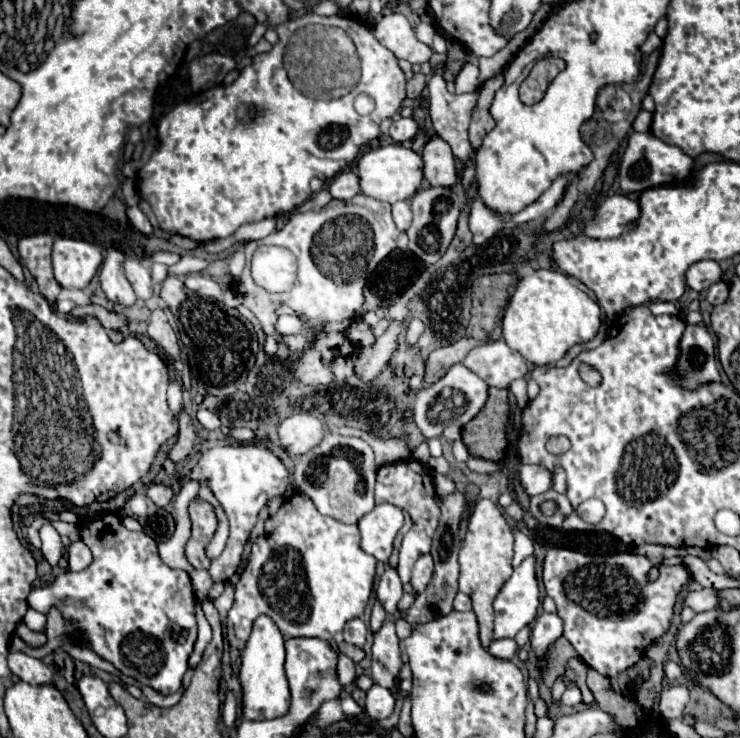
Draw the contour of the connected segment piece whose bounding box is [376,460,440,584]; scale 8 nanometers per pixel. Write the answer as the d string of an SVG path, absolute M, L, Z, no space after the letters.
M406 460L406 462L396 462L396 464L386 464L378 470L376 476L376 502L388 502L394 504L402 510L406 510L412 518L412 528L404 534L402 546L400 546L400 556L398 556L398 576L402 584L410 582L410 572L412 564L418 560L420 554L430 553L432 539L438 528L440 520L440 506L438 498L434 492L434 482L432 482L432 470L416 460Z

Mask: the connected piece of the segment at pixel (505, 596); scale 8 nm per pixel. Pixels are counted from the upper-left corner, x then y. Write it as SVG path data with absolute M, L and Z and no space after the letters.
M534 556L526 558L494 600L494 640L514 638L536 618L540 604Z

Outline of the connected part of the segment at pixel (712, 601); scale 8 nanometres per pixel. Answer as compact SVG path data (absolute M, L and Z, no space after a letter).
M702 588L702 590L688 592L686 598L684 598L684 606L690 606L694 612L704 612L704 610L718 608L718 596L716 596L716 590Z

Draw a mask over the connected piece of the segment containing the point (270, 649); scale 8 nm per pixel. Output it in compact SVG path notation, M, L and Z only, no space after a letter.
M258 616L252 626L252 634L240 654L240 684L244 690L244 716L250 720L266 720L284 716L290 704L288 682L284 674L284 636L280 628L268 616Z

